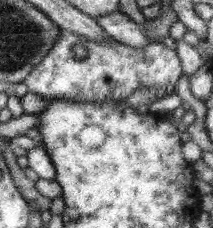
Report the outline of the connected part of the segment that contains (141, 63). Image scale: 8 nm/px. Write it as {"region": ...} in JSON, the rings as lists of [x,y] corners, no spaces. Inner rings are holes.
{"region":[[[61,29],[54,46],[23,82],[30,92],[41,94],[47,100],[102,103],[105,100],[121,100],[142,87],[154,87],[157,94],[171,92],[176,89],[180,76],[182,67],[178,53],[164,43],[151,41],[143,49],[137,49],[114,39],[95,41]],[[74,44],[84,44],[86,58],[74,60]]]}

